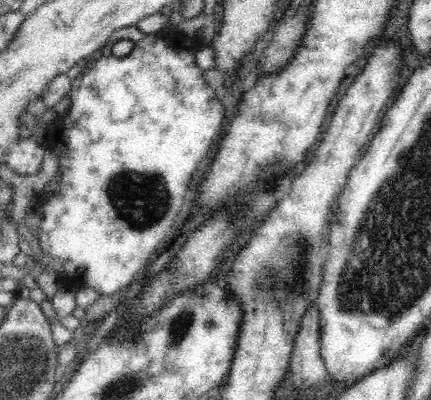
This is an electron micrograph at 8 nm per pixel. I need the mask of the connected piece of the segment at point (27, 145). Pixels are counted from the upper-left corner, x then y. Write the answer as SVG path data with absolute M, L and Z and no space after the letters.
M22 138L12 144L5 157L5 165L14 172L22 175L34 174L43 161L45 146L39 145L32 138Z

